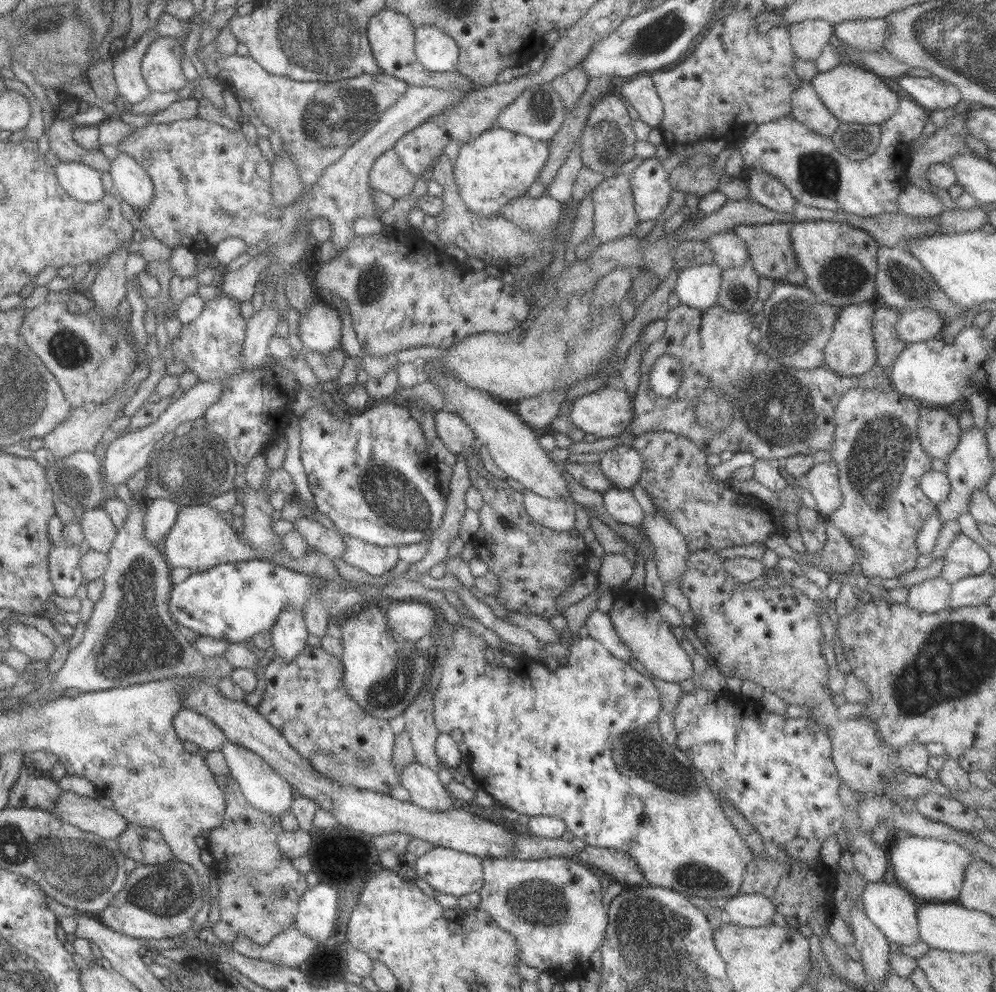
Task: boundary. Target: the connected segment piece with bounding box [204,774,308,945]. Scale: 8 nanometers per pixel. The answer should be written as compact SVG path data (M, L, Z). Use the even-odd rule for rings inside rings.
M230 774L214 775L217 786L224 796L224 815L221 824L210 828L205 834L206 849L211 853L214 863L211 869L218 880L219 920L209 925L217 940L233 944L236 936L244 936L255 944L267 944L276 934L293 925L297 912L297 903L301 894L307 890L305 877L291 866L290 859L283 856L277 848L277 835L283 831L279 816L253 808L242 795L237 781Z

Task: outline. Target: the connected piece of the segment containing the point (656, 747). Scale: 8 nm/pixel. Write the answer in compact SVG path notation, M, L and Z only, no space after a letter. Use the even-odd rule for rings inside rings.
M649 724L649 726L645 726L645 728L635 728L635 730L631 730L631 732L625 732L623 736L620 735L619 738L613 739L610 751L615 770L617 770L618 774L627 781L629 788L631 788L634 794L638 796L638 799L642 804L642 815L638 822L636 833L632 839L628 840L624 850L633 860L635 860L635 863L637 863L641 875L644 876L643 880L645 880L645 883L653 886L660 886L661 888L670 888L685 896L693 895L704 899L727 900L728 898L731 898L731 896L735 896L735 894L740 894L738 888L740 887L743 874L745 874L747 864L753 860L752 851L750 848L746 848L742 838L737 834L735 828L733 828L731 821L722 811L722 807L719 801L717 801L717 797L711 794L708 786L704 783L701 774L699 774L699 772L696 771L696 768L692 766L689 758L687 758L675 744L667 744L667 742L663 740L658 730L658 724Z

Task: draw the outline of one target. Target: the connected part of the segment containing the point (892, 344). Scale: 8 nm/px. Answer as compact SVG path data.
M874 303L871 330L876 352L876 365L880 366L885 376L888 377L897 355L905 348L905 343L898 339L895 332L898 315L898 310Z

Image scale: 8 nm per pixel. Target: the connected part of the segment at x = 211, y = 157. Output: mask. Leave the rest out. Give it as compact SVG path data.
M408 85L404 95L401 96L401 99L397 99L397 103L395 105L389 106L389 109L385 110L381 117L371 126L367 132L365 132L358 140L350 145L349 148L343 152L343 155L337 162L333 162L329 164L329 167L323 170L323 174L320 176L318 182L313 184L313 190L306 194L306 197L303 198L301 196L297 197L290 205L284 207L278 207L274 205L274 200L272 199L272 194L270 192L270 166L265 157L261 156L261 152L256 144L249 144L249 140L245 139L245 136L242 135L240 131L230 131L229 128L224 128L221 124L213 123L213 120L201 120L198 117L190 120L172 120L167 123L146 123L142 128L136 128L135 132L131 132L125 140L121 140L119 142L119 146L116 147L117 153L123 153L126 156L131 157L139 167L145 170L147 176L149 176L150 182L153 186L153 198L150 202L149 206L146 206L144 210L140 210L139 220L144 224L145 227L149 228L151 231L151 237L157 242L161 242L161 244L165 244L165 246L169 246L169 248L177 247L177 246L185 246L185 248L191 250L191 252L195 254L211 254L214 247L219 244L219 242L226 240L227 238L234 237L239 238L245 242L247 246L254 246L261 242L265 242L265 244L269 244L269 247L273 247L273 245L279 245L279 243L289 243L291 241L291 237L293 234L296 234L296 228L300 226L300 224L309 224L312 218L316 216L325 217L331 223L333 235L338 240L338 249L343 250L345 246L349 246L349 240L353 240L352 224L357 217L373 217L377 216L376 212L379 211L380 214L382 212L379 207L375 203L373 203L373 199L371 199L370 194L370 186L368 180L369 170L372 168L375 160L386 152L388 149L392 149L392 147L397 143L397 140L400 140L407 132L411 132L415 126L419 126L419 124L425 122L429 116L435 116L437 114L441 114L441 112L445 112L445 110L449 110L451 105L457 104L459 100L463 102L463 97L469 92L474 91L474 88L470 88L470 90L439 90L438 88L431 87L423 87L423 86L411 86Z

